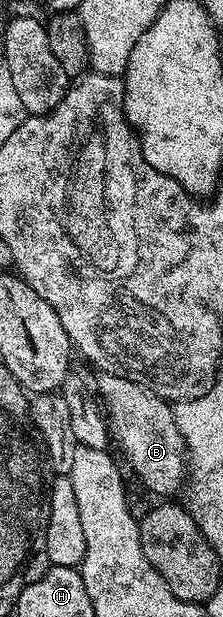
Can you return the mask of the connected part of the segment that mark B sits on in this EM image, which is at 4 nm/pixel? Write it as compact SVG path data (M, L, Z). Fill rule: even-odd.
M109 374L99 375L98 392L108 417L109 435L122 447L130 468L158 498L174 498L183 491L188 476L186 443L176 426L171 401L164 400L142 384Z

